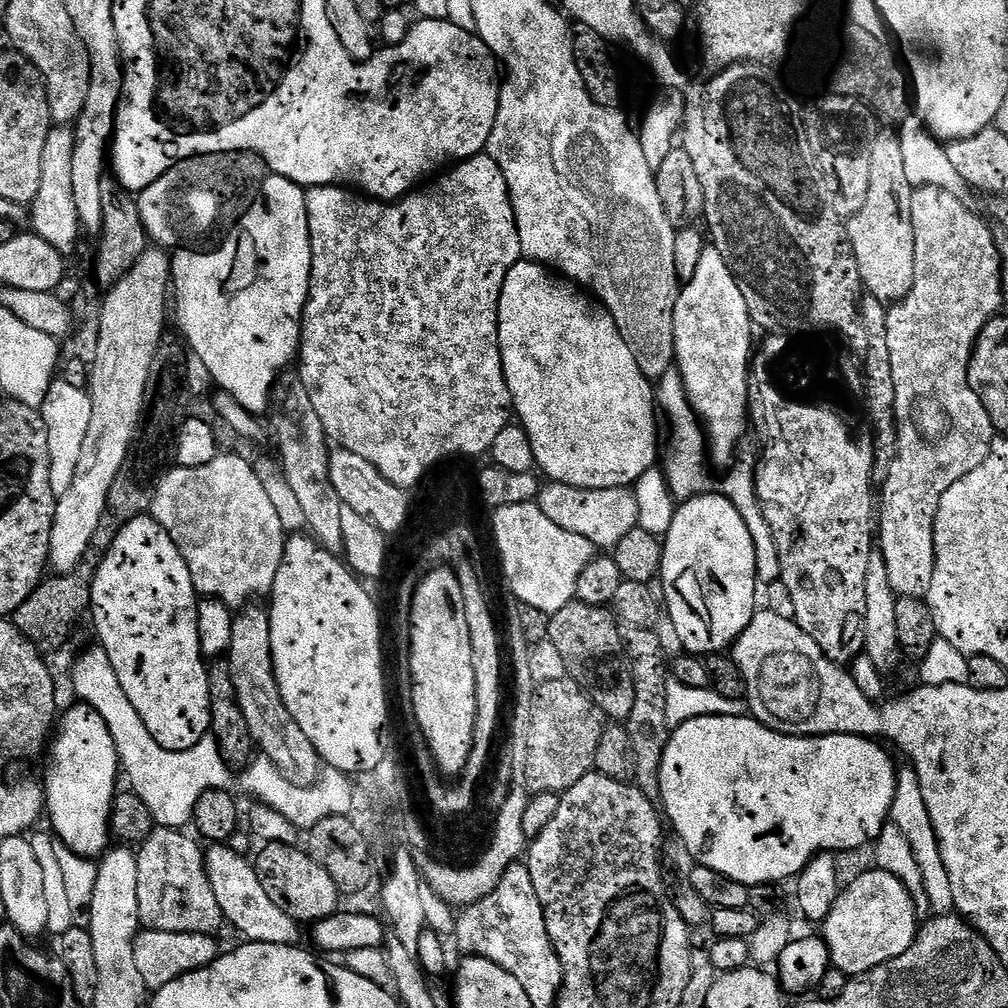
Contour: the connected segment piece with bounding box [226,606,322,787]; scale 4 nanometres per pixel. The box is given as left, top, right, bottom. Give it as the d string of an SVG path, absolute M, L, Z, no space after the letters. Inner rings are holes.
M260 606L245 607L233 619L232 637L226 653L230 678L234 678L234 690L238 694L238 706L242 706L242 714L250 725L253 745L259 751L261 748L264 751L261 753L290 782L300 787L310 787L319 778L322 761L310 738L302 734L298 722L294 722L290 710L286 710L286 702L282 702L272 661L270 618L263 607L256 607Z

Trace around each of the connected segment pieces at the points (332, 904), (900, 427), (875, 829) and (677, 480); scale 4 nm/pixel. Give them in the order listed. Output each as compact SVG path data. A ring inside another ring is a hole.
M269 844L257 856L254 856L258 882L262 882L266 894L290 918L298 922L315 922L332 916L341 907L342 893L334 886L334 878L314 862L314 858L308 855L303 847L296 844Z
M920 186L912 193L910 202L910 218L914 222L914 286L906 298L897 300L895 304L888 308L886 318L886 339L890 345L890 366L894 369L894 406L896 407L896 433L898 434L898 450L894 462L888 469L884 480L884 501L878 504L878 551L886 558L886 571L890 578L890 586L895 590L897 597L914 596L927 597L930 590L930 582L934 582L934 522L938 514L938 506L942 502L942 494L954 486L970 470L978 470L982 462L990 454L994 437L997 435L996 427L990 422L990 414L986 414L986 406L974 394L974 390L968 381L968 367L972 351L976 345L978 334L982 332L988 320L993 320L995 316L1001 315L1004 304L1004 268L1000 255L1000 244L994 233L988 229L989 221L983 220L980 216L975 216L970 209L964 205L965 201L959 196L950 194L941 188L931 186Z
M751 715L694 718L681 728L675 729L668 740L660 771L659 803L670 828L672 823L673 830L680 835L685 850L693 856L696 864L710 866L710 870L718 870L718 874L726 874L726 878L734 878L734 882L742 882L749 886L776 884L781 882L780 880L788 879L791 881L821 852L837 854L863 844L871 844L879 836L884 825L889 823L898 764L888 757L887 750L889 751L883 743L866 736L787 736L770 730Z
M678 374L661 376L655 381L656 403L662 420L668 423L668 453L663 453L662 469L668 488L677 501L683 502L705 491L704 460L706 464L706 433L699 416L688 404L684 383ZM664 460L664 463L663 463Z

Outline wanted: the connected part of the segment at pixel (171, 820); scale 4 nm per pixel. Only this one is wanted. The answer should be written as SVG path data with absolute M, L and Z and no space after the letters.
M93 646L89 652L84 652L77 658L76 665L72 668L72 688L76 691L75 699L94 709L102 716L102 722L106 722L106 730L110 730L110 738L114 738L123 775L128 775L128 780L132 783L129 784L131 791L136 792L138 798L142 798L159 827L187 829L193 823L192 815L194 806L198 806L198 798L211 788L229 787L230 770L222 762L222 754L211 734L205 734L194 746L190 746L190 750L181 752L166 750L158 746L154 738L150 738L150 730L146 730L142 718L138 718L138 710L134 710L130 698L126 698L126 690L122 690L122 685L118 683L118 674L114 674L114 666L110 666L110 658L104 648Z

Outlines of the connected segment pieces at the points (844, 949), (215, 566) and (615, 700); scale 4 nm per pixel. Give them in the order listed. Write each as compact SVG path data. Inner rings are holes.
M879 870L866 872L856 882L841 887L833 909L822 923L822 935L832 959L831 967L844 972L848 978L866 970L874 970L874 966L882 966L887 960L898 958L898 954L906 954L906 950L916 940L917 931L918 917L906 886L902 886L894 874Z
M219 454L205 465L193 468L176 466L165 472L150 515L160 523L162 530L166 530L166 534L170 534L174 546L178 546L201 597L220 600L228 608L240 610L259 601L256 600L259 596L267 597L271 593L278 566L282 566L286 533L253 465L244 461L240 454Z
M573 599L572 603L562 606L562 610L551 613L548 639L552 640L562 653L568 676L587 692L588 697L598 706L598 710L602 710L604 717L612 722L627 722L630 710L634 710L634 682L630 678L628 657L624 655L617 617L607 607L590 606Z

